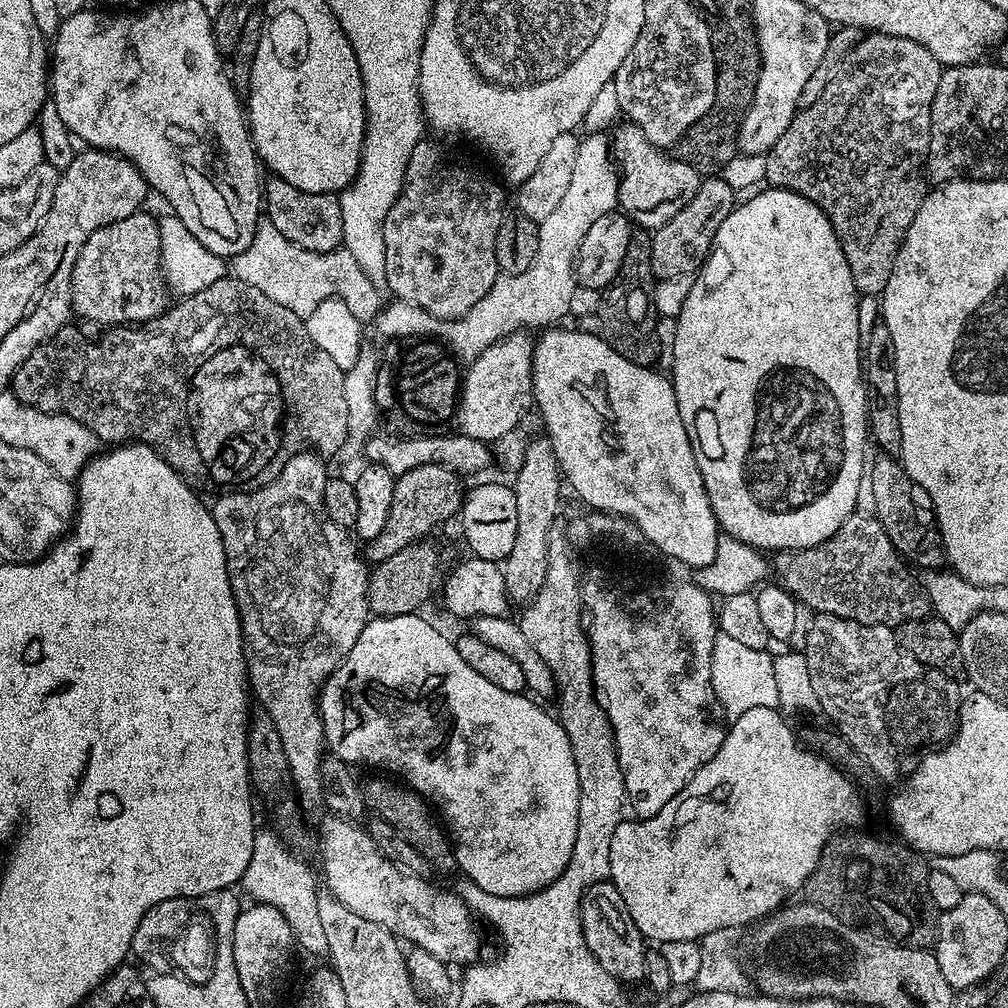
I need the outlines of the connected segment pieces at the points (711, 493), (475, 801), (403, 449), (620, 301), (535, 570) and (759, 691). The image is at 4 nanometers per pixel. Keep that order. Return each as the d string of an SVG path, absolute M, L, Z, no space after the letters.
M768 186L764 192L758 193L756 197L752 197L749 200L740 200L736 207L732 209L732 213L726 218L726 222L722 222L722 226L718 226L718 234L714 234L714 242L712 243L711 250L708 252L708 257L704 259L704 265L701 266L699 272L695 273L692 285L690 286L690 292L686 295L686 300L682 303L681 312L676 316L674 354L672 355L672 367L670 369L672 389L678 402L678 414L682 414L682 422L686 426L686 434L692 443L694 458L698 462L698 470L702 474L702 482L706 486L706 494L710 498L710 506L716 515L717 525L727 535L733 536L735 540L741 540L744 544L749 544L751 548L763 550L768 554L775 554L777 552L799 552L802 548L818 546L822 542L826 542L826 538L830 538L830 534L834 534L834 530L838 530L838 526L842 526L842 522L846 522L846 518L853 516L857 511L856 507L861 503L858 498L858 486L866 478L864 443L867 445L870 437L868 434L868 398L862 375L860 303L862 303L862 297L856 291L854 278L850 278L850 266L846 266L846 254L842 254L842 246L838 242L838 238L834 234L834 230L830 226L826 214L822 214L822 210L818 210L818 206L814 206L814 202L802 198L802 194L791 192L785 188Z
M413 614L369 619L362 634L358 634L358 642L354 642L354 650L350 650L344 663L334 670L334 674L328 676L318 697L327 751L349 766L381 764L393 772L393 777L399 778L412 791L424 797L446 825L456 853L456 868L464 871L464 876L468 879L465 881L471 887L481 888L486 890L486 894L495 896L529 896L531 892L541 892L546 886L550 886L550 882L560 877L562 870L566 870L570 854L574 850L574 838L578 838L580 791L578 766L574 766L574 750L570 746L570 738L559 719L553 713L551 716L546 709L539 708L536 705L539 703L531 695L502 690L494 686L494 682L482 678L478 670L466 666L455 643L451 639L448 641L430 621L423 620L422 617L423 615Z
M373 434L368 444L364 447L364 455L368 464L381 464L397 477L406 474L406 470L414 470L414 466L426 466L437 464L446 470L455 472L461 477L476 476L484 472L492 464L492 452L487 443L475 440L463 434L456 436L424 436L425 434L413 434L407 438L401 438L395 434Z
M633 231L630 246L626 246L626 258L616 280L603 289L598 311L598 332L605 342L622 358L647 368L657 363L660 343L656 337L656 320L653 309L652 238L647 231Z
M546 438L530 441L524 448L524 457L520 460L520 469L516 472L516 484L514 483L518 502L518 534L514 534L514 547L502 562L506 594L513 605L524 606L531 602L546 578L548 535L557 523L560 484L562 488L562 473L556 463L552 443Z
M717 635L710 658L710 678L716 701L720 703L725 717L735 718L746 714L746 710L776 708L779 705L772 661L773 657L765 650L754 650L735 638Z

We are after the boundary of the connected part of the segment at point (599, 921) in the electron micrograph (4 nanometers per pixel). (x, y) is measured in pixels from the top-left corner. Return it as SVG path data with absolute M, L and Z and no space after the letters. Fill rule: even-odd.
M605 882L587 888L580 903L580 921L586 946L590 954L594 954L602 970L606 970L615 980L621 982L644 980L646 941L638 926L634 926L634 918L630 918L630 914L621 904L614 885Z

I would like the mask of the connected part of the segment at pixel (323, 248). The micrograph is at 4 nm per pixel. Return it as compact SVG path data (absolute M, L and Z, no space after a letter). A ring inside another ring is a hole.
M269 175L262 184L262 208L266 220L273 223L283 237L308 251L330 252L343 245L340 201L331 192L310 194L306 190L298 190L298 186L290 186L290 182L282 178Z

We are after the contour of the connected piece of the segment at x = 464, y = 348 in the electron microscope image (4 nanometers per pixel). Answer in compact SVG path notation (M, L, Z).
M596 132L585 135L578 146L578 158L574 158L574 175L570 178L570 187L566 189L566 195L562 203L551 214L538 224L538 254L534 254L534 262L522 274L517 276L497 275L494 286L465 316L459 316L456 320L440 320L428 312L422 311L418 306L408 304L404 300L393 299L392 304L385 303L381 307L374 321L376 332L386 339L392 340L395 336L416 336L415 338L439 338L461 361L474 361L487 347L494 346L505 336L521 330L543 329L545 326L556 326L561 323L563 317L569 315L571 296L578 287L574 265L576 251L586 238L586 230L598 222L607 212L617 207L620 194L620 178L618 169L614 163L610 140L604 132Z

